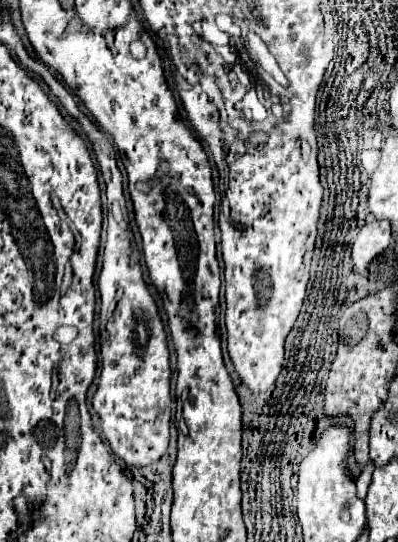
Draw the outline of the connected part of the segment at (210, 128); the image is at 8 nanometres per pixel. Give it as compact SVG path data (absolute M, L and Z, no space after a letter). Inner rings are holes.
M186 87L190 89L188 95L184 95L182 91L182 103L188 111L188 119L192 123L192 127L196 129L196 133L210 145L214 162L219 172L223 172L224 155L222 147L222 139L224 139L224 133L220 129L220 121L218 121L218 111L216 111L216 105L208 99L208 95L200 89L200 87Z

